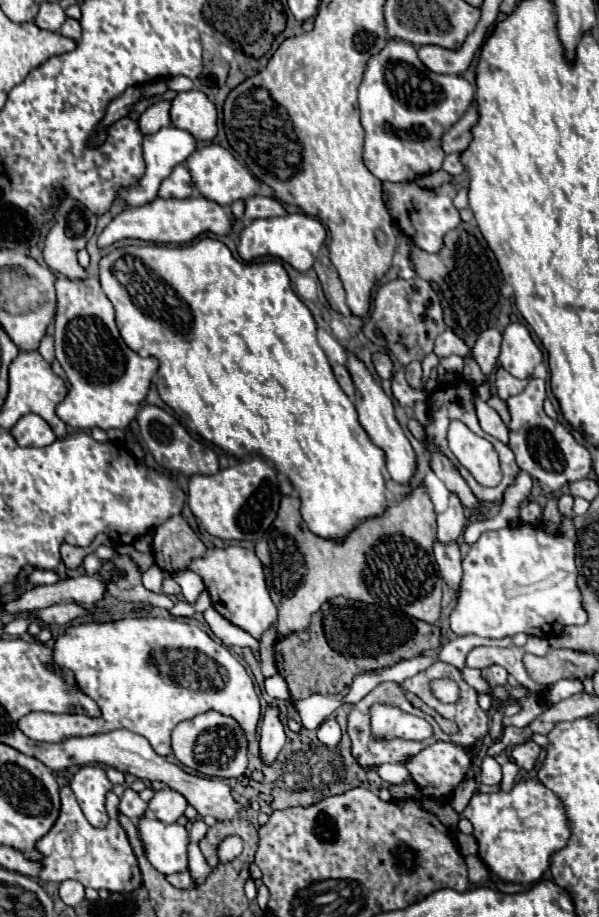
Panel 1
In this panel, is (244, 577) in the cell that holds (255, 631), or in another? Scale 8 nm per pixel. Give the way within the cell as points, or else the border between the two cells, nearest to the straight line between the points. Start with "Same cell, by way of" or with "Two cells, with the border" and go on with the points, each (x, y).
Same cell, by way of (251, 620)

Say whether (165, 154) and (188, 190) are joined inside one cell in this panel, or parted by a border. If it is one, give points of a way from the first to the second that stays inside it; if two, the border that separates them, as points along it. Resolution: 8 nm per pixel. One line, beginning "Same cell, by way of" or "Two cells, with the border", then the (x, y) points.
Two cells, with the border (159, 196), (158, 191), (160, 185), (162, 184), (162, 181), (164, 181), (166, 177), (169, 177), (172, 174), (172, 171), (178, 165), (186, 164)

